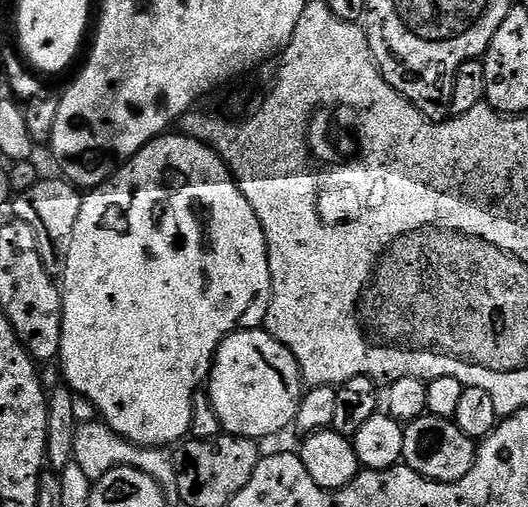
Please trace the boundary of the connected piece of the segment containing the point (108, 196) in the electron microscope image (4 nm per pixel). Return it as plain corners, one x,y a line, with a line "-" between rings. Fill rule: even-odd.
163,134
157,140
145,144
137,154
123,163
113,176
83,195
80,218
76,218
72,242
66,255
66,269
62,271
60,277
62,289
60,361
62,360
62,372
66,375
65,383
77,395
94,404
101,423
116,430
116,434
132,441
133,444
143,446
174,446
190,432
194,395
207,383
210,370
214,366
214,355
222,345
222,339
243,323
241,320
253,310
257,300
265,301
270,295
270,267
264,230
260,226
260,218
256,218
252,206
248,206
248,198
244,198
224,161
208,145
201,144
199,140
194,140
190,136
170,135
174,134

